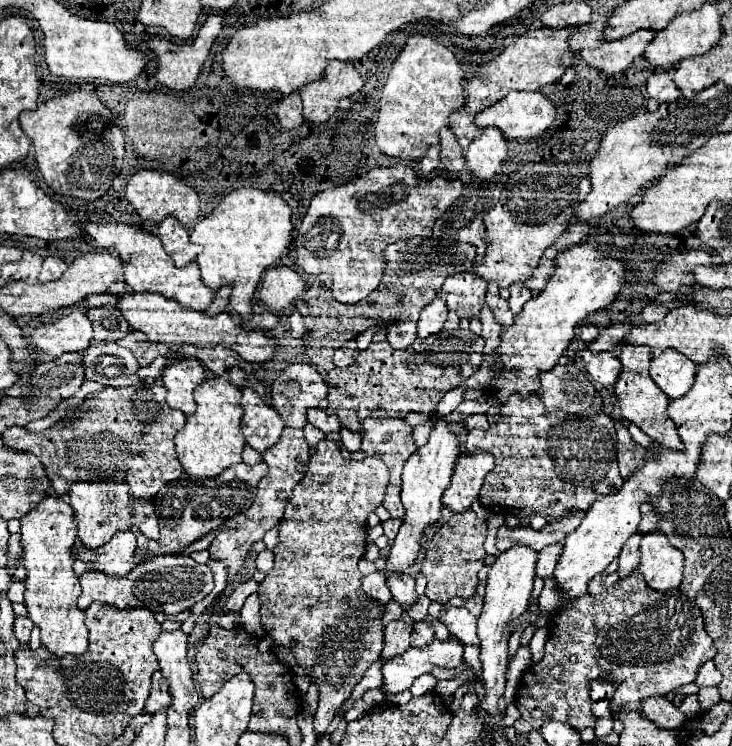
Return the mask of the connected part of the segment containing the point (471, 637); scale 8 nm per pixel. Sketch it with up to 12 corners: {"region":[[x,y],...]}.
{"region":[[450,607],[440,621],[462,645],[480,645],[476,617]]}

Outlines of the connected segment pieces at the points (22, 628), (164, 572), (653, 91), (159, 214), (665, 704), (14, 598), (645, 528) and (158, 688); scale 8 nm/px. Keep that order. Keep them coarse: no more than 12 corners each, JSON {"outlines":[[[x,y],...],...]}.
{"outlines":[[[16,617],[14,635],[28,643],[34,623],[28,617]],[[158,555],[130,575],[88,571],[92,601],[182,613],[214,579],[190,555]],[[664,72],[653,73],[646,88],[650,97],[670,103],[682,97]],[[140,169],[126,185],[136,213],[190,227],[198,193],[166,171]],[[666,697],[644,701],[642,715],[664,729],[680,727],[686,715]],[[13,580],[7,592],[13,603],[23,603],[25,584]],[[650,509],[642,515],[638,531],[654,533],[658,529],[660,513]],[[160,671],[152,675],[152,689],[144,711],[156,713],[170,705],[164,677]]]}

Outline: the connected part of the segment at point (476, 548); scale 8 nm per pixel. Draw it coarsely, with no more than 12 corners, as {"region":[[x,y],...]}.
{"region":[[472,509],[426,533],[432,601],[470,599],[486,523]]}

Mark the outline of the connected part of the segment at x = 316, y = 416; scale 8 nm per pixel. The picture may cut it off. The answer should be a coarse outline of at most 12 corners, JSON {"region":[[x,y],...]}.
{"region":[[308,409],[308,423],[324,433],[342,427],[334,413]]}

